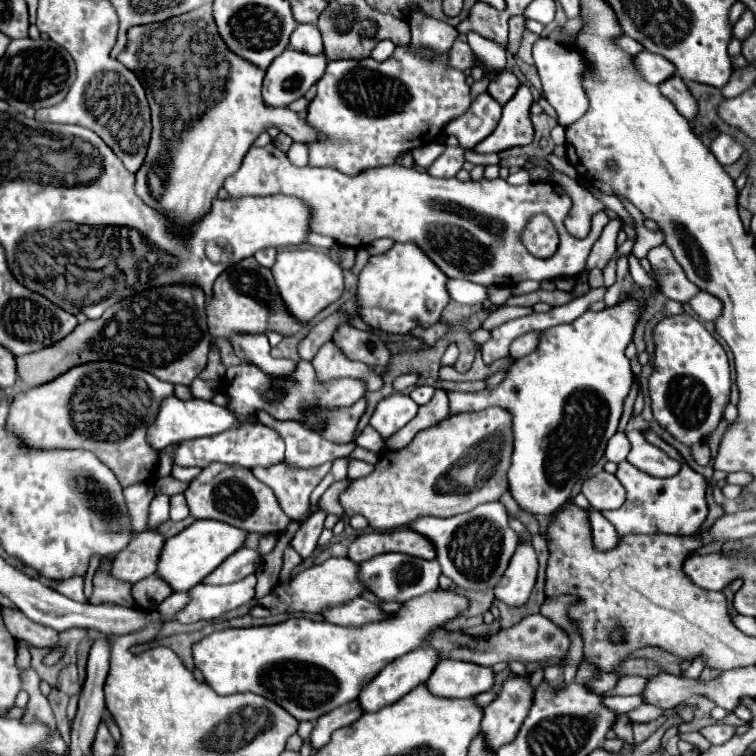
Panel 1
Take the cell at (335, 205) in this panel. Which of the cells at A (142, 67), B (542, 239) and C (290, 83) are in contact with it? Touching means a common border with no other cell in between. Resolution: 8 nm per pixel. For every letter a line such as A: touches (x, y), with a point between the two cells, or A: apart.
A: touches (239, 166)
B: touches (555, 229)
C: apart

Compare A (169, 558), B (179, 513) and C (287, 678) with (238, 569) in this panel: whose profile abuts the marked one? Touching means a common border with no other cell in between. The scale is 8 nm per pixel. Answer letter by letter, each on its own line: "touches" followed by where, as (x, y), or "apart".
A: touches (223, 562)
B: apart
C: apart

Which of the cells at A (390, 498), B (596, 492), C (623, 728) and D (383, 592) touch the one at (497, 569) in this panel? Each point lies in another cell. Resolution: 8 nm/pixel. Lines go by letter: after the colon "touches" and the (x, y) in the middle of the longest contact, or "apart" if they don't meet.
A: touches (452, 515)
B: apart
C: apart
D: touches (439, 565)

